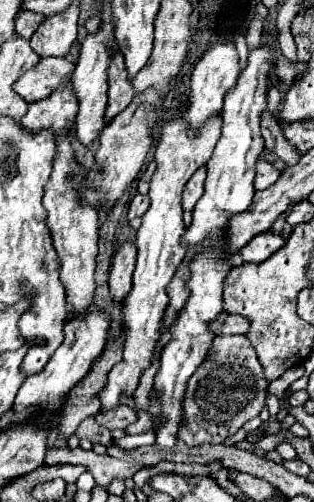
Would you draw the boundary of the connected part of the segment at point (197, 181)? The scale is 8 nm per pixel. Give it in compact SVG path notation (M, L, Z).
M199 167L191 181L185 185L185 191L183 191L183 209L185 211L193 211L195 203L201 199L201 195L205 193L203 189L203 183L205 183L205 175L207 175L207 167Z

